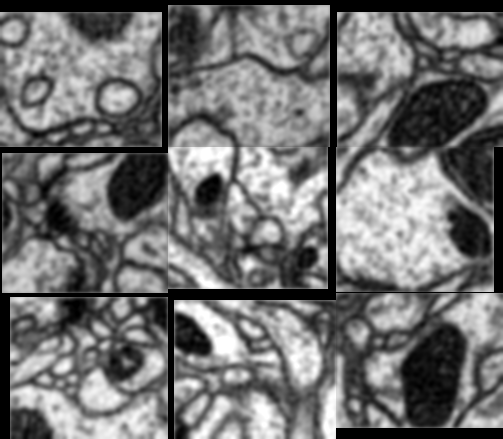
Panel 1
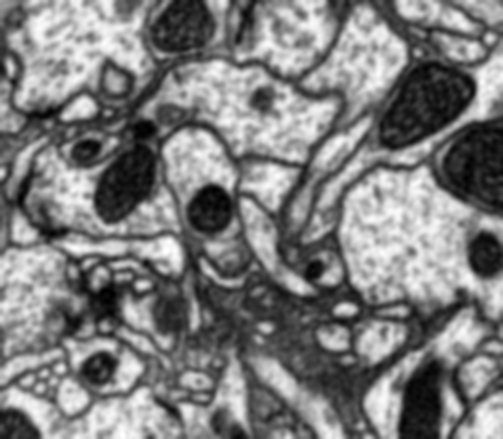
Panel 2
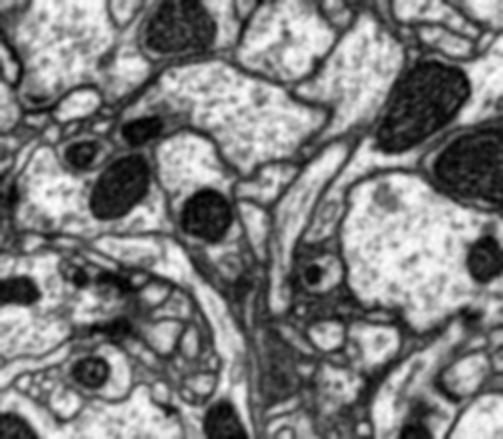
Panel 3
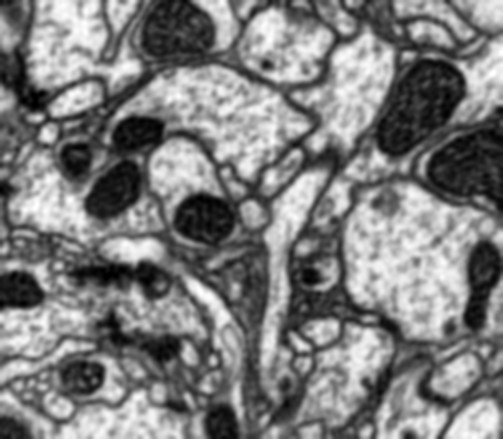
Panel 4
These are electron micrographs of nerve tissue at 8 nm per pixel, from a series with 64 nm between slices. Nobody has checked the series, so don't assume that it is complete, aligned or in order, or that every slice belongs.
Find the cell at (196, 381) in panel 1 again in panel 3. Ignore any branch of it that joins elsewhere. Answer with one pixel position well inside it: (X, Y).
(203, 384)

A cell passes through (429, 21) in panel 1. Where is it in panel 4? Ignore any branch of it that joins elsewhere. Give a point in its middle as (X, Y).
(408, 3)

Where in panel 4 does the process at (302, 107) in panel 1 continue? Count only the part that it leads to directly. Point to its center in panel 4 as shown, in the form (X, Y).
(242, 123)

